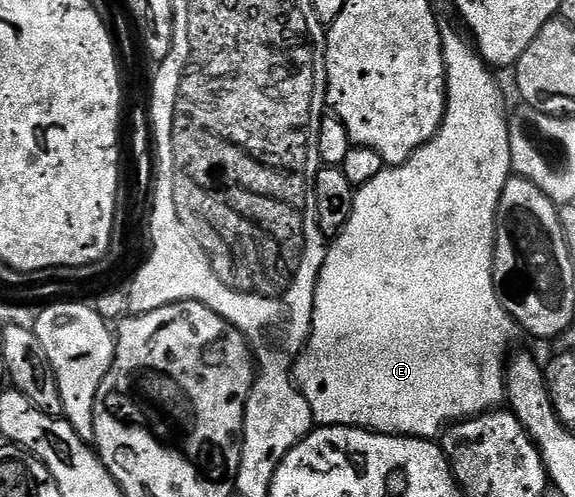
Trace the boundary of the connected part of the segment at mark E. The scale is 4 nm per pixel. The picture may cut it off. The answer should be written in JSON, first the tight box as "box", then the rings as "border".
{"box":[293,26,517,440],"border":[[[447,26],[441,31],[443,64],[447,70],[447,111],[443,114],[439,131],[425,146],[417,149],[409,161],[400,167],[388,166],[377,173],[373,181],[356,190],[351,219],[330,240],[327,256],[319,270],[311,335],[293,364],[293,378],[305,401],[309,401],[312,420],[320,427],[363,427],[366,431],[376,431],[382,435],[411,435],[414,439],[434,440],[448,425],[460,419],[469,419],[472,415],[482,415],[504,402],[505,360],[512,350],[511,342],[515,339],[517,324],[505,305],[501,305],[495,288],[495,274],[491,270],[495,264],[497,209],[507,180],[513,175],[509,157],[509,119],[506,114],[503,116],[503,95],[490,75],[492,72],[488,64],[483,62],[482,55],[468,42],[464,32],[460,31]]]}

